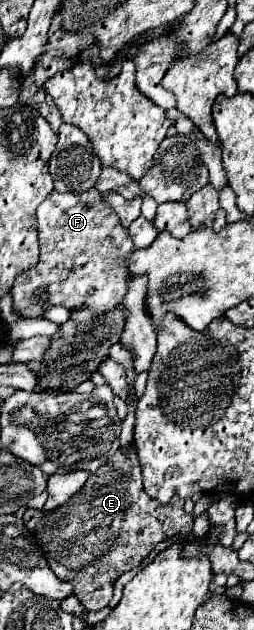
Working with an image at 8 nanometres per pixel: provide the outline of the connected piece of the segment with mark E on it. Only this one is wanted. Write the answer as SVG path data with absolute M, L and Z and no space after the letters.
M118 448L118 452L104 464L100 470L92 472L88 476L88 482L74 494L66 504L66 526L44 526L46 524L46 512L28 508L24 514L24 522L30 528L30 532L36 536L38 544L42 546L42 552L50 564L50 570L60 576L64 582L70 582L74 586L72 594L82 602L82 606L90 612L102 610L108 606L112 598L114 582L128 570L140 566L140 562L152 552L152 548L168 540L176 534L190 534L194 516L184 512L184 500L172 498L168 504L160 504L154 498L148 498L148 494L142 488L142 474L140 474L140 460L136 458L136 448Z

